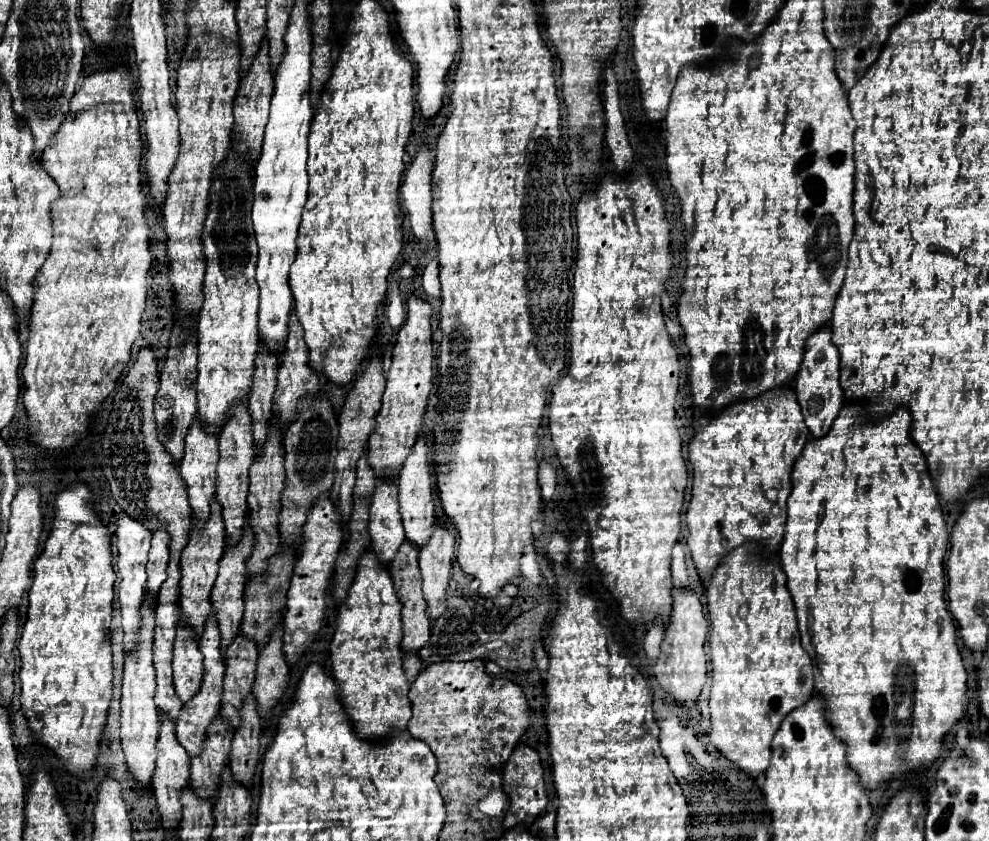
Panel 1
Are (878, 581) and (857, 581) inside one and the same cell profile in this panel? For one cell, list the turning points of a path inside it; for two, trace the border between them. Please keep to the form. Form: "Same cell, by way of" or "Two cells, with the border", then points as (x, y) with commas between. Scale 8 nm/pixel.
Same cell, by way of (867, 587)

